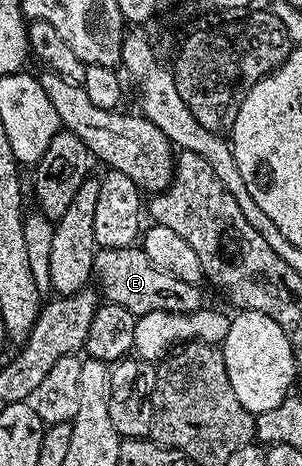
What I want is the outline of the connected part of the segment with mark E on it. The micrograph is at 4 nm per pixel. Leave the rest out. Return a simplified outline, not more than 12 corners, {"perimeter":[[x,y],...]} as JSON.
{"perimeter":[[137,245],[94,250],[92,278],[134,317],[190,310],[198,288]]}

